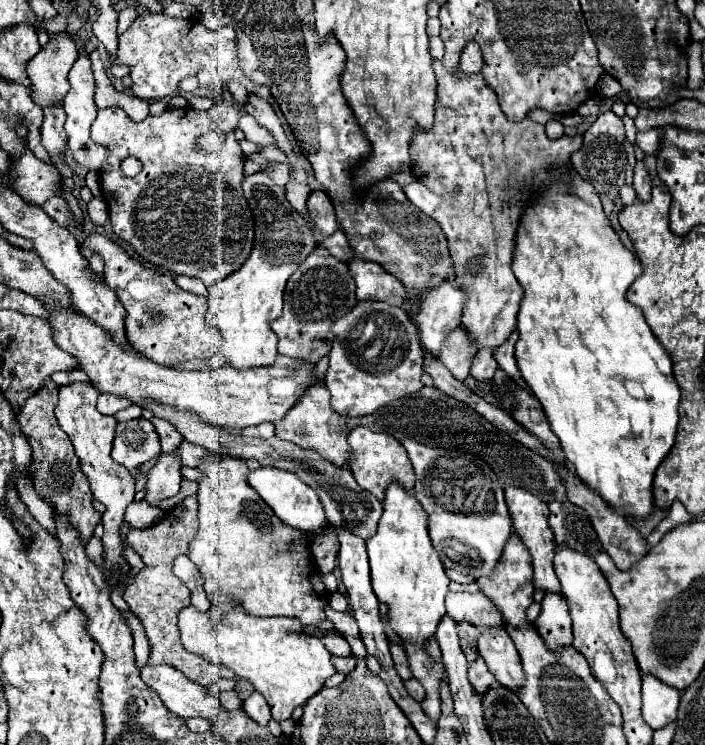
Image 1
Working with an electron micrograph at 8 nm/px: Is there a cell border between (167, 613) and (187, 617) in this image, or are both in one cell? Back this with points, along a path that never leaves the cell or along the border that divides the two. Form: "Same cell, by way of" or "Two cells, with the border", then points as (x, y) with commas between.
Two cells, with the border (191, 605), (182, 608), (178, 612), (177, 625), (182, 644), (188, 652), (196, 654), (196, 656), (203, 656), (212, 664), (219, 666)

